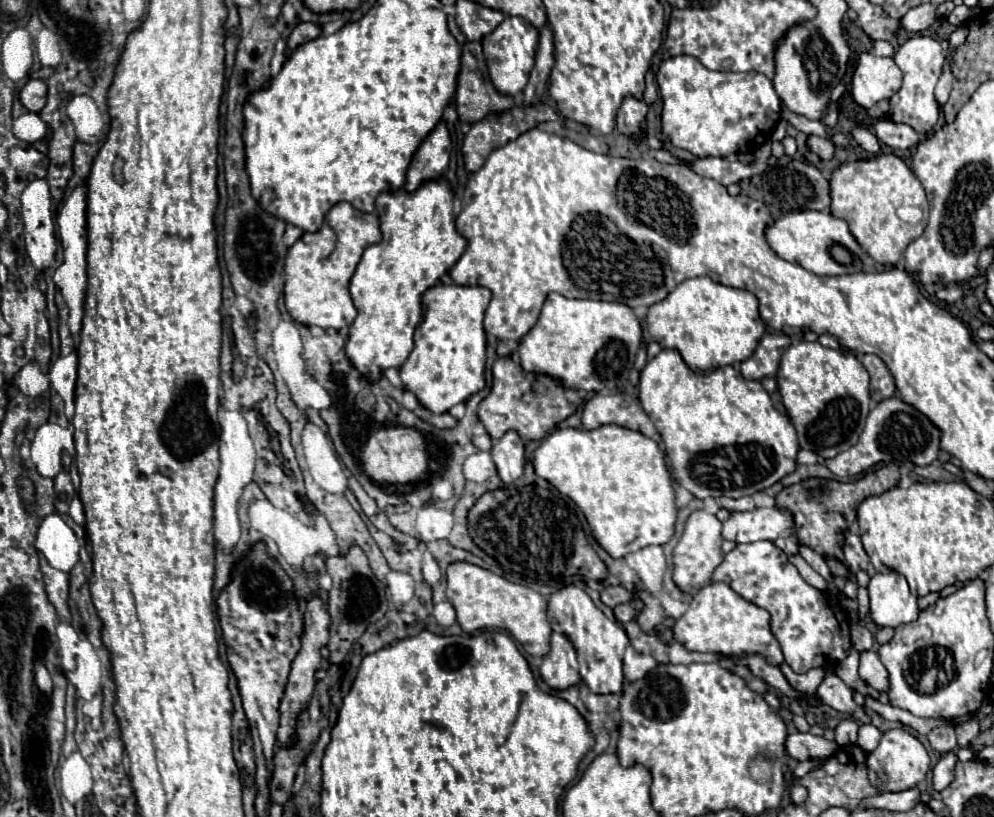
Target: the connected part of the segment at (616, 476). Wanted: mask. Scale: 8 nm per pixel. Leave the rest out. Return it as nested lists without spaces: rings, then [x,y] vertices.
[[[619,425],[599,429],[555,429],[533,453],[535,473],[583,511],[595,541],[611,555],[625,557],[649,545],[665,545],[677,519],[675,489],[659,445]]]

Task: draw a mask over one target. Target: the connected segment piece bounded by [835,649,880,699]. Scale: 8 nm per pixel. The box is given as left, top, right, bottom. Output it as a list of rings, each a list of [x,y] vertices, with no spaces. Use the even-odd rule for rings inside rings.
[[[851,649],[849,655],[847,655],[847,659],[839,661],[839,665],[835,669],[835,675],[841,677],[849,687],[861,691],[862,695],[870,695],[874,699],[878,699],[880,692],[871,687],[867,687],[867,685],[863,685],[859,673],[857,673],[857,667],[859,667],[859,653],[855,649]]]

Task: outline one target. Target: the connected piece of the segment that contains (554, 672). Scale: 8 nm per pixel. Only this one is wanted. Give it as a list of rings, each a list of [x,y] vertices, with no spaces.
[[[553,633],[551,651],[543,657],[539,673],[543,681],[555,691],[565,691],[581,683],[577,653],[565,635]]]

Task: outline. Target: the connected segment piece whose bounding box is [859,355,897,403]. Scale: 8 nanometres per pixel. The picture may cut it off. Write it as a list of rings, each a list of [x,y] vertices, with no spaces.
[[[859,355],[859,357],[871,377],[871,399],[875,403],[881,403],[881,401],[893,397],[897,389],[895,389],[895,381],[893,381],[893,375],[889,373],[887,365],[877,355]]]

